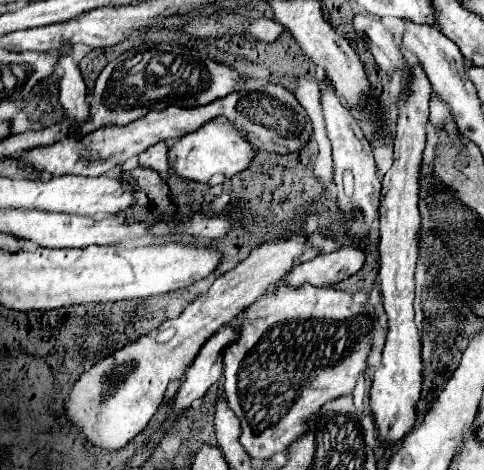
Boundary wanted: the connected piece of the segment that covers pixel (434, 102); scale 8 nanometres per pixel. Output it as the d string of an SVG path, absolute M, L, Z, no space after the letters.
M431 94L431 114L429 114L429 122L435 124L435 126L441 126L445 118L451 118L451 112L449 112L449 106L445 102L441 102L435 94Z

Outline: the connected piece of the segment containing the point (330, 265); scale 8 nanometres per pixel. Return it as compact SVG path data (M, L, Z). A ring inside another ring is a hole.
M345 244L335 252L319 254L313 260L295 266L289 272L287 284L289 286L303 286L305 282L313 286L335 284L353 276L357 270L361 270L363 264L365 264L365 248L357 244Z

